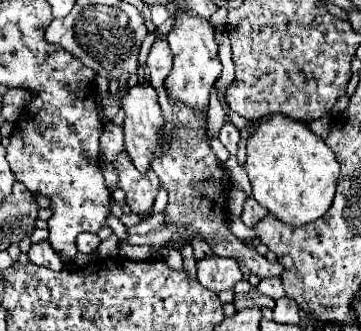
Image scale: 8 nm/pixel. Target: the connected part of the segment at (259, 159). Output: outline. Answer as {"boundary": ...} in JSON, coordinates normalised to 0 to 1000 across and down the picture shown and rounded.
{"boundary":[[[751,347],[745,366],[723,366],[706,384],[695,414],[684,420],[679,514],[698,559],[698,592],[709,607],[773,668],[812,686],[850,680],[884,662],[917,625],[928,559],[939,541],[939,492],[928,480],[928,462],[900,438],[900,426],[884,408],[861,402],[861,390],[845,372],[812,366],[789,347]]]}

